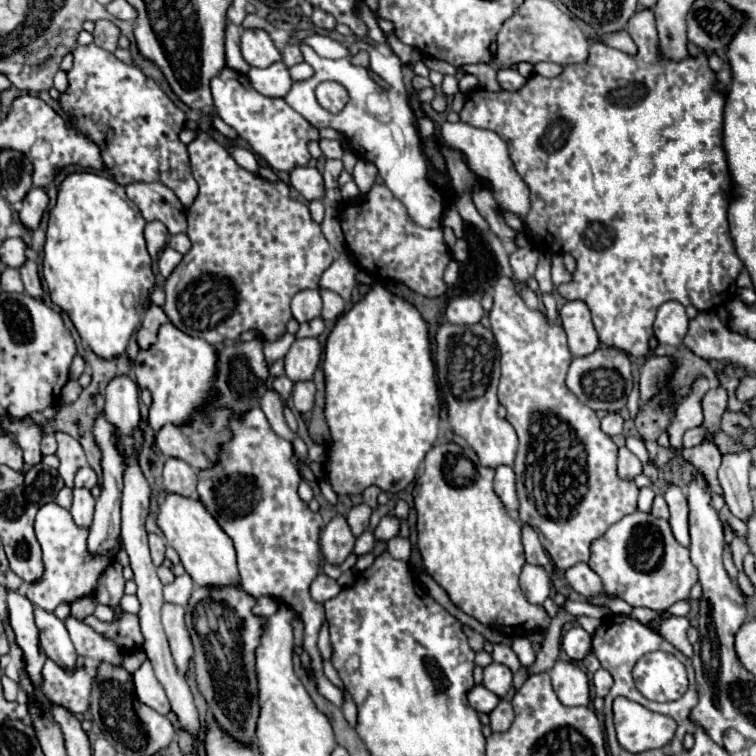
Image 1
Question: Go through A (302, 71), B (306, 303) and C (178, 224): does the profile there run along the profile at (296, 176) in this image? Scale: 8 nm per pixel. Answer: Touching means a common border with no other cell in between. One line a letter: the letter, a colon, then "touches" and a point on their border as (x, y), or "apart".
A: apart
B: apart
C: apart

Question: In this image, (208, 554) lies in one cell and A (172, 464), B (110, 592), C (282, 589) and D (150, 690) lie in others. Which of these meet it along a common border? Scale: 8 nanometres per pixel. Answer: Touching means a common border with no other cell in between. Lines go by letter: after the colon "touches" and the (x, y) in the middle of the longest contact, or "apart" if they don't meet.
A: touches (180, 495)
B: apart
C: touches (227, 535)
D: apart

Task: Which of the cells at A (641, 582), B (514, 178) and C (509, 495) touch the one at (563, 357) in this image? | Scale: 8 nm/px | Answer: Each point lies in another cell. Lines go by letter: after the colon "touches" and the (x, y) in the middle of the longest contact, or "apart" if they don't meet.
A: touches (605, 531)
B: apart
C: touches (516, 492)

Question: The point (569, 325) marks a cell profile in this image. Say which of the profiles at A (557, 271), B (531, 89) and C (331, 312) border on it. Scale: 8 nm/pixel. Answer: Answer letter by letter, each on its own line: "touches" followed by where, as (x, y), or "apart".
A: apart
B: touches (591, 317)
C: apart

